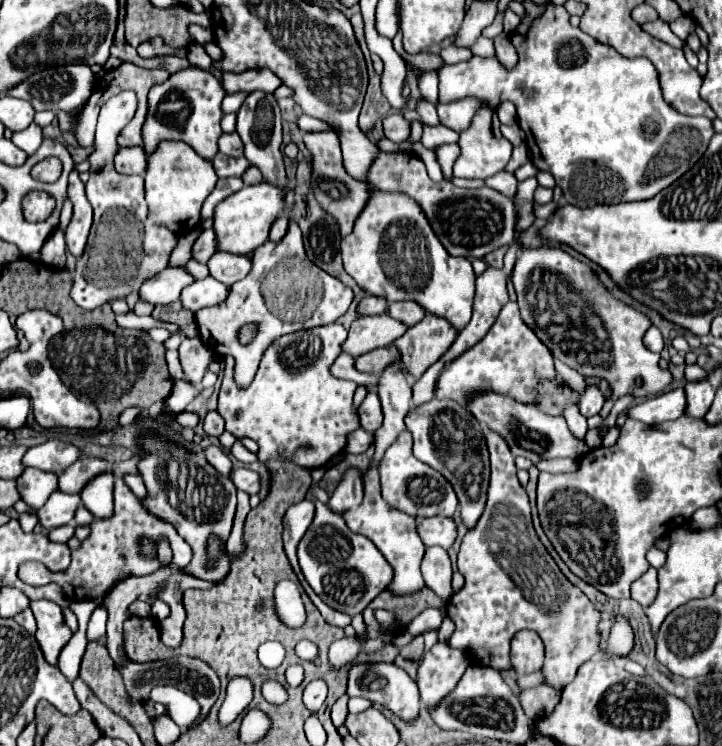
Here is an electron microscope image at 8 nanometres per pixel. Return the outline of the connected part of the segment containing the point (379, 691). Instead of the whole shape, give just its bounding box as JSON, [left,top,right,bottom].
[348,662,420,720]

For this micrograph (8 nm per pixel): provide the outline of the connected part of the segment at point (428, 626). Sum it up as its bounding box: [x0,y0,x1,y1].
[407,608,442,636]

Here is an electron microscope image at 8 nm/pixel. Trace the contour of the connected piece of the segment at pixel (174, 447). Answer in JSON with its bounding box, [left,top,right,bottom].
[136,432,236,582]

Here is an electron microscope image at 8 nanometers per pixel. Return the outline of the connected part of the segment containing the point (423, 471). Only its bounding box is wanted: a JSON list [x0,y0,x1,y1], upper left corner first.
[380,430,458,520]

